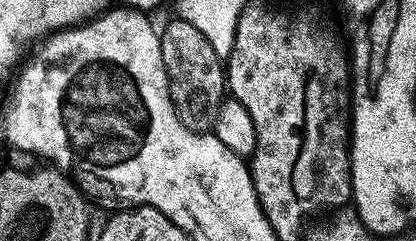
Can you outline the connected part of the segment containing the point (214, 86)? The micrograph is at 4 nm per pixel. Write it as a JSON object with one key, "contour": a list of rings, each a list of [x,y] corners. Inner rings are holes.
{"contour":[[[173,20],[165,29],[159,30],[170,99],[183,125],[197,131],[208,131],[226,91],[226,69],[206,35],[190,22]]]}

